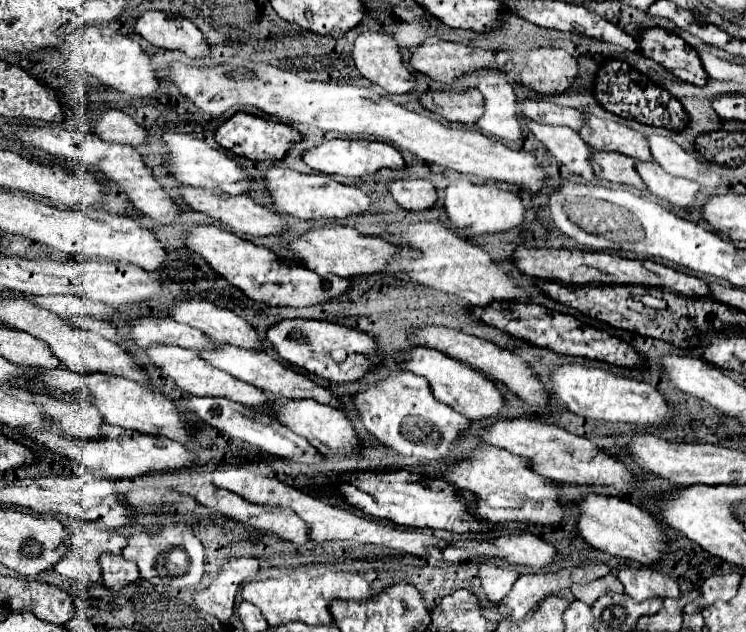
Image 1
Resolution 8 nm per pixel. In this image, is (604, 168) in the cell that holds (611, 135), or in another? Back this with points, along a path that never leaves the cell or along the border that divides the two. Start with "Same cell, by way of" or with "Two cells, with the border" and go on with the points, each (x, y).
Two cells, with the border (590, 148), (595, 148), (603, 151), (616, 151), (617, 153), (628, 155), (630, 158), (635, 158), (636, 160)

